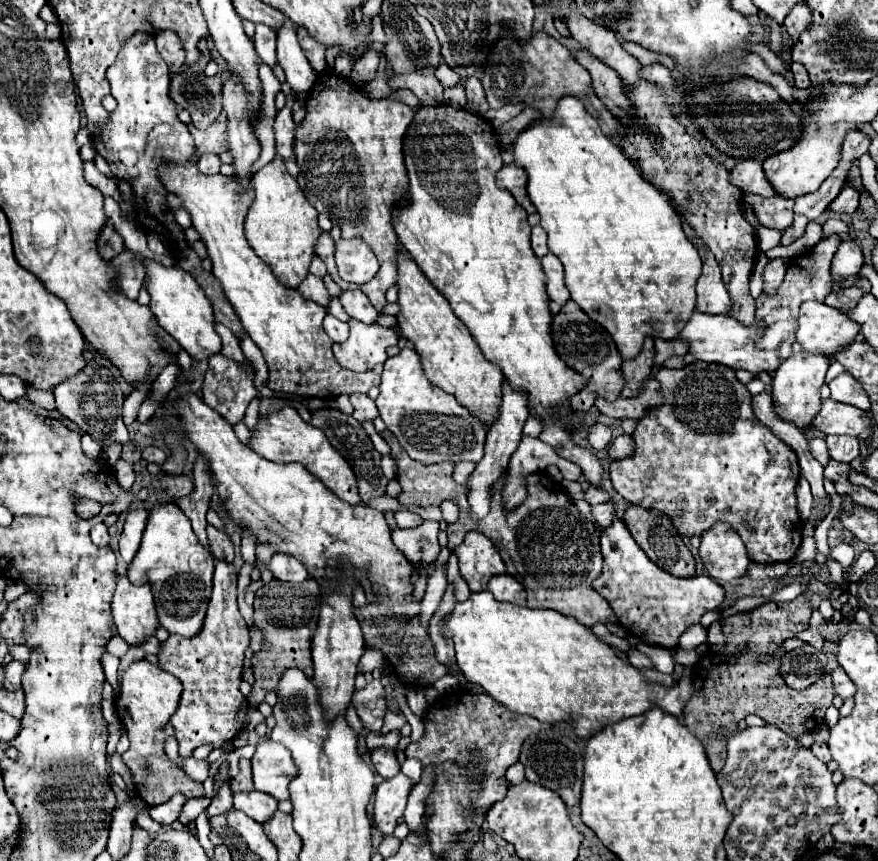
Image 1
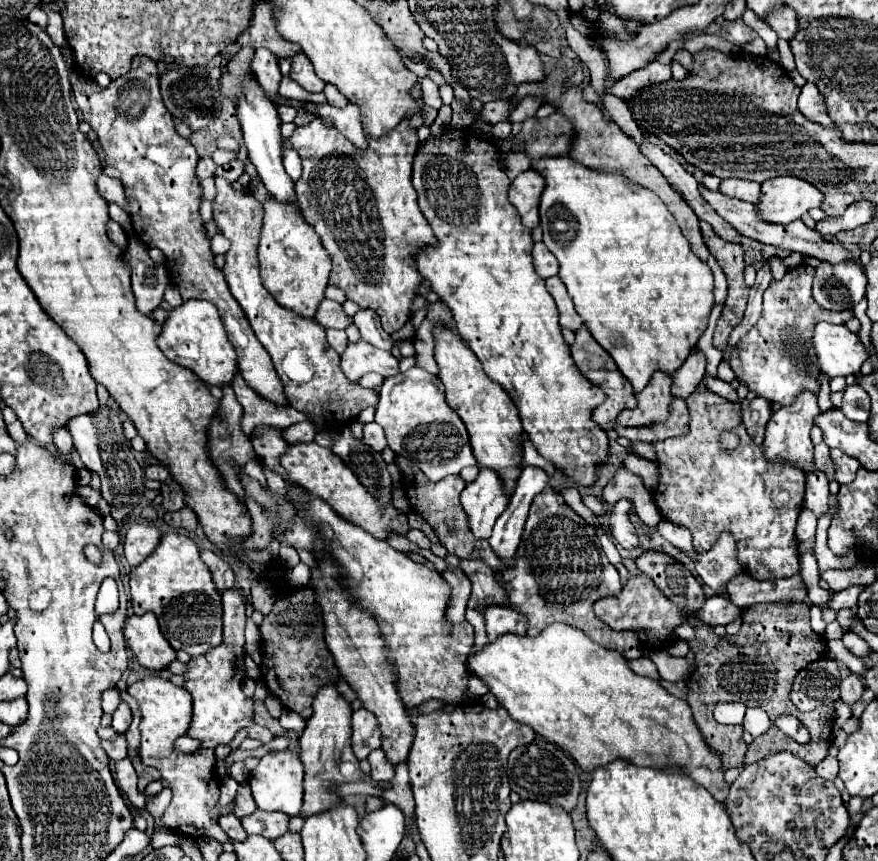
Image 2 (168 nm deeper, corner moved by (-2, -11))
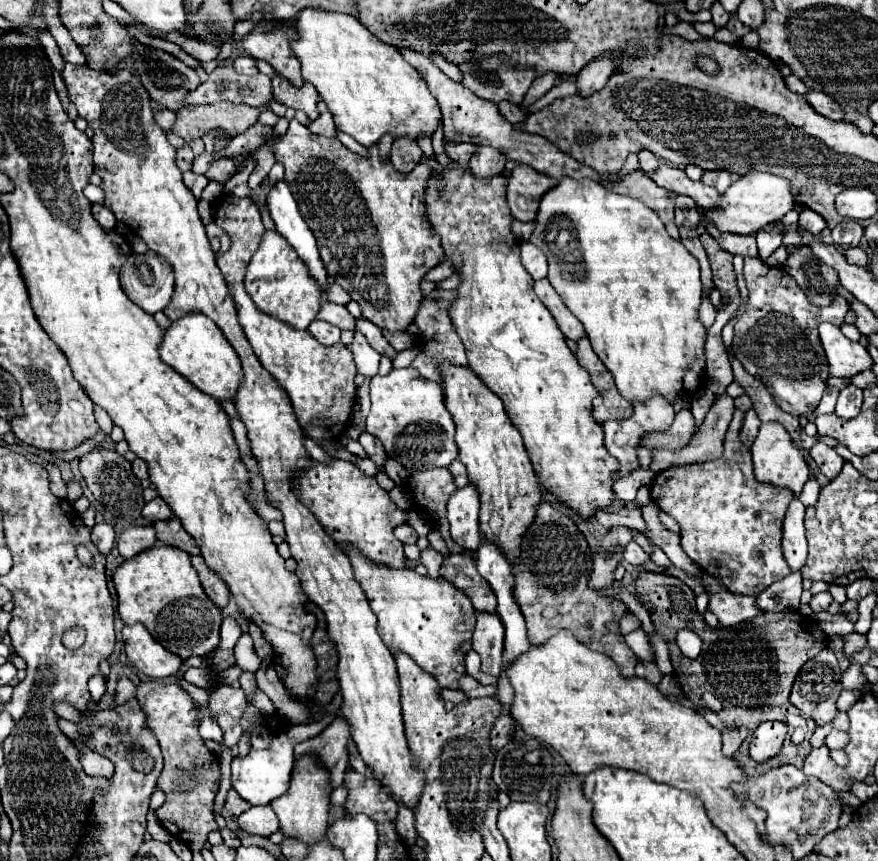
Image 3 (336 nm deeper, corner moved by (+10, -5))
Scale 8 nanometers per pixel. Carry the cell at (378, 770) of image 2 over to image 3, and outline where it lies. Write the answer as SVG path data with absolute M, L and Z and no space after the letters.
M349 741L349 765L357 771L357 773L361 773L361 775L365 775L365 777L371 777L371 769L367 767L367 765L363 765L363 761L361 761L361 755L357 753L357 747L353 745L353 741Z

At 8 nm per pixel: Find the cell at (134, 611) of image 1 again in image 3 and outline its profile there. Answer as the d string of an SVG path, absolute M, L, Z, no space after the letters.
M125 625L123 641L129 663L153 679L171 677L183 665L183 659L163 649L143 625L133 625L133 627Z

